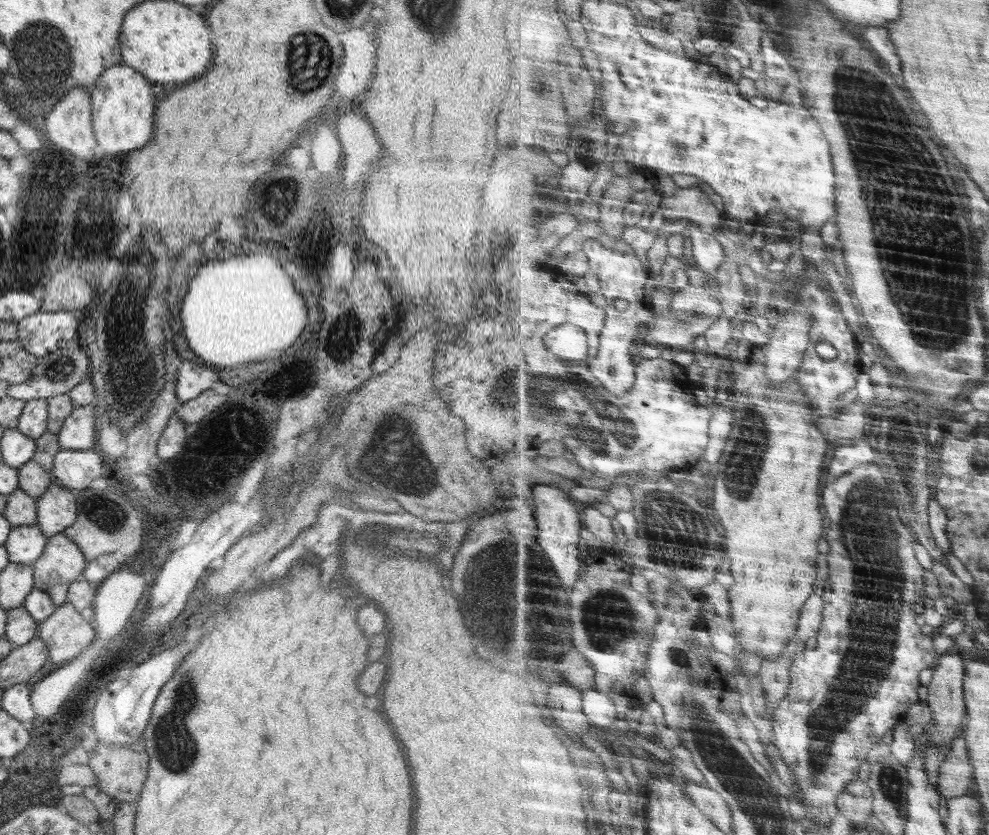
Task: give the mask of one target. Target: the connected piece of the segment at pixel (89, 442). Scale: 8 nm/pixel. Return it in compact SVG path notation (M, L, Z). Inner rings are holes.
M94 404L74 407L59 430L59 445L66 450L95 449L97 419Z

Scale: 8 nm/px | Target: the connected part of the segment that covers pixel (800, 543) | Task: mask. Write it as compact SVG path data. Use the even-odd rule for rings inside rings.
M764 358L746 364L750 364L750 368L742 370L744 374L734 386L734 432L730 436L726 454L718 464L720 468L717 468L717 472L722 470L722 474L712 490L715 492L714 507L718 514L722 514L722 524L728 532L727 554L732 558L732 576L736 580L728 593L734 608L732 626L736 626L738 646L748 654L764 656L765 662L778 660L782 656L784 648L798 632L804 604L810 600L810 594L814 594L814 586L818 586L818 562L822 562L822 546L818 546L818 542L826 538L826 514L820 510L820 480L822 474L826 474L828 438L818 430L816 424L808 424L812 422L812 410L802 386L798 384L799 376L793 376L782 388L780 384L774 384L774 388L768 384L769 378L764 368L767 361Z

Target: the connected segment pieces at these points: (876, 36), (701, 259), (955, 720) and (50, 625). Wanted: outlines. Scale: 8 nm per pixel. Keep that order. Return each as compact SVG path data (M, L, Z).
M864 26L863 33L878 56L882 58L887 70L895 76L902 77L904 73L902 57L899 56L898 48L894 44L887 27Z
M689 223L688 230L693 244L694 260L701 270L707 272L711 277L715 276L727 259L722 242L716 240L714 235L701 231L695 223Z
M958 649L946 652L940 662L939 666L934 670L934 677L929 684L928 702L931 704L932 710L935 712L935 722L933 726L925 727L925 733L928 740L932 743L931 747L942 742L950 742L952 748L956 738L962 736L962 732L966 726L967 714L969 713L969 706L966 702L965 678L967 673L967 662L958 653Z
M69 602L62 603L46 620L39 622L37 632L38 638L46 643L49 660L53 663L72 660L80 656L83 650L94 642L97 635L93 622L85 620Z

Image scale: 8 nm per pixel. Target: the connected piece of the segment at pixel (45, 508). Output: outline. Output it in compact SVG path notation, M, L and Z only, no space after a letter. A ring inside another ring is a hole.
M54 481L46 492L36 499L36 524L48 539L63 533L66 528L74 525L77 519L78 507L74 491L68 490Z

